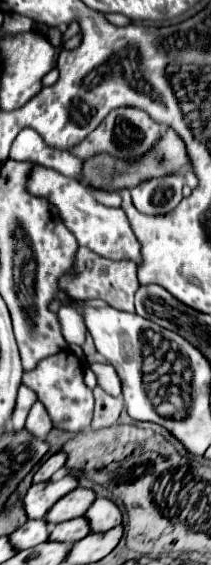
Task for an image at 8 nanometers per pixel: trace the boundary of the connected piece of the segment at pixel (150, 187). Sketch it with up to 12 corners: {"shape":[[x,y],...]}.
{"shape":[[150,179],[130,191],[146,215],[166,215],[182,201],[186,179]]}

